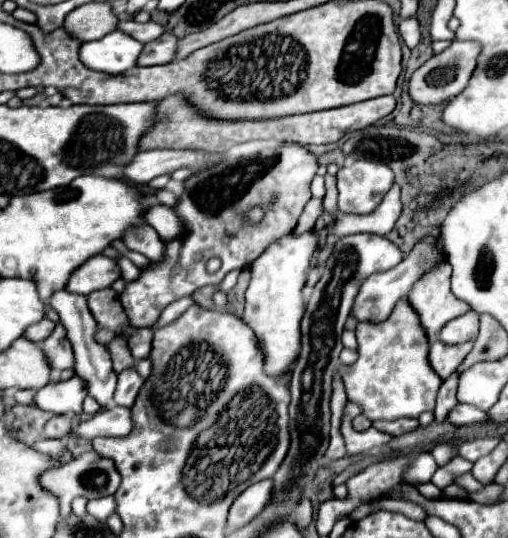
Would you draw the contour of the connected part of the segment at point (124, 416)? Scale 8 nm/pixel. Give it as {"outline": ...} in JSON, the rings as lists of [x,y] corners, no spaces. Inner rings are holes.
{"outline":[[[116,406],[112,410],[100,410],[88,420],[78,422],[72,428],[72,434],[86,440],[94,440],[98,436],[126,436],[132,430],[130,420],[130,408]]]}

